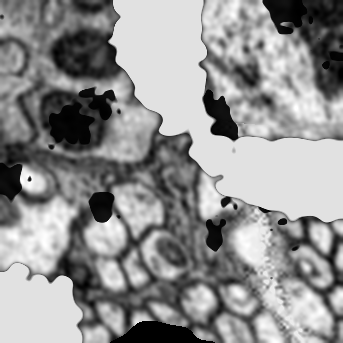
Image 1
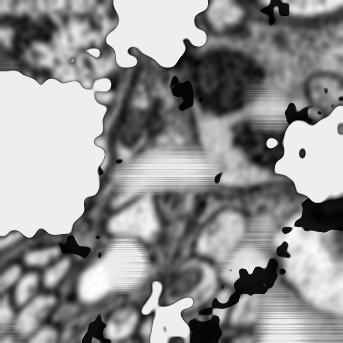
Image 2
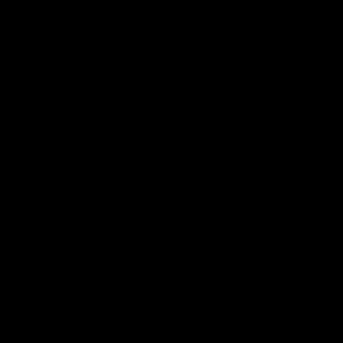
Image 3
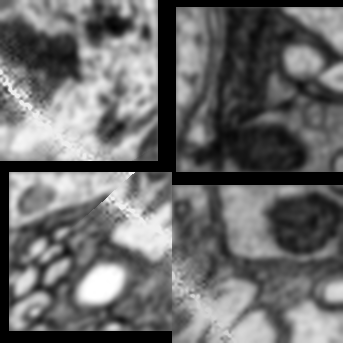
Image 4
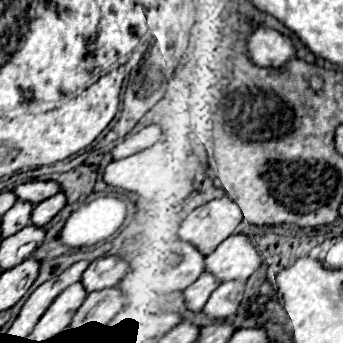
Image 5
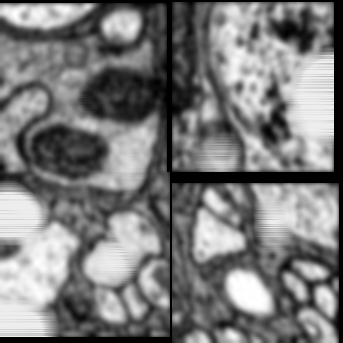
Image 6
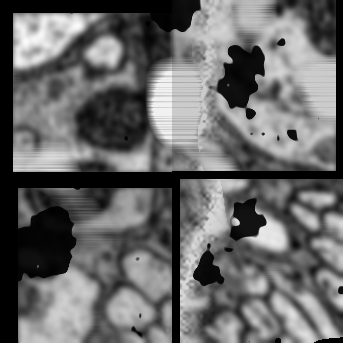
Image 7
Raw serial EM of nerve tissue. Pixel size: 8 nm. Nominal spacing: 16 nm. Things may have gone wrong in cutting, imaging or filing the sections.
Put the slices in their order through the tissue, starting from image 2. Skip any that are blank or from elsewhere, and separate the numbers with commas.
2, 7, 5, 6, 4, 1

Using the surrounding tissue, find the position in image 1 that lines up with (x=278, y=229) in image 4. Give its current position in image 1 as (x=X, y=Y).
(x=101, y=129)

